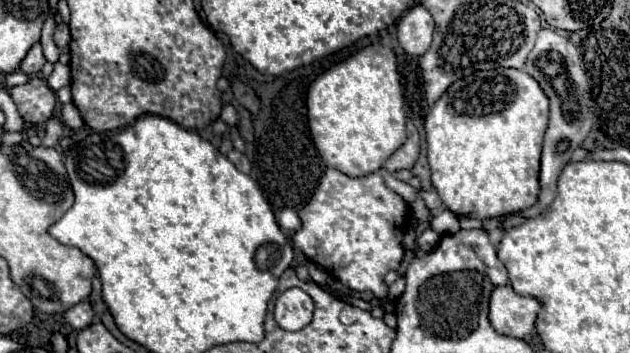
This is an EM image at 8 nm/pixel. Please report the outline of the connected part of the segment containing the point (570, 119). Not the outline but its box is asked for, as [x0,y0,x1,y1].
[516,28,592,218]

